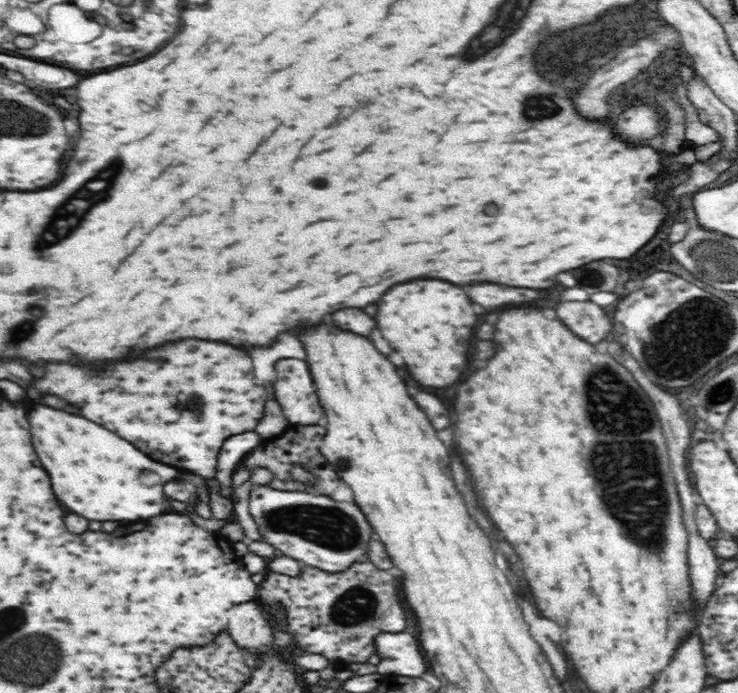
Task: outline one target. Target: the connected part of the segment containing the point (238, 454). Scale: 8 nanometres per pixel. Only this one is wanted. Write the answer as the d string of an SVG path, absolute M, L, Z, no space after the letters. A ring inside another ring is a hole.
M243 432L242 434L234 434L234 438L227 438L220 450L218 456L218 470L216 470L216 478L222 484L220 493L222 496L231 496L230 478L234 474L234 470L238 468L238 464L260 446L262 436L258 432Z

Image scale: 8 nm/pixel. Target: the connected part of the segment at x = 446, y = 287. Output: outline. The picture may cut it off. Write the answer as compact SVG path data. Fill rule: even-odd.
M414 280L398 284L380 300L378 328L392 348L400 350L410 376L430 388L456 384L470 364L472 334L478 316L462 288L448 282Z

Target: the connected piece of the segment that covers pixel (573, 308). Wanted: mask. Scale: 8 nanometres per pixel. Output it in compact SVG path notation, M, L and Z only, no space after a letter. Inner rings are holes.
M562 302L558 306L558 318L590 344L602 340L612 328L610 318L594 302Z

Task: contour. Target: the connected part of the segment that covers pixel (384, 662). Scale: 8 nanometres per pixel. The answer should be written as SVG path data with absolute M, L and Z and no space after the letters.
M384 632L374 638L378 646L378 672L380 674L400 674L400 676L420 676L428 670L426 660L418 648L414 636L398 632Z

